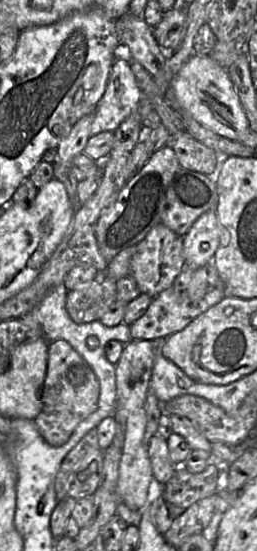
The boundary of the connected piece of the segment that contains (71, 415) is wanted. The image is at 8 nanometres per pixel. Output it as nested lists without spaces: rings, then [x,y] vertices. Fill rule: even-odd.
[[[67,341],[50,342],[41,410],[34,419],[44,440],[55,447],[66,443],[78,424],[97,408],[99,393],[99,381],[90,364]]]

